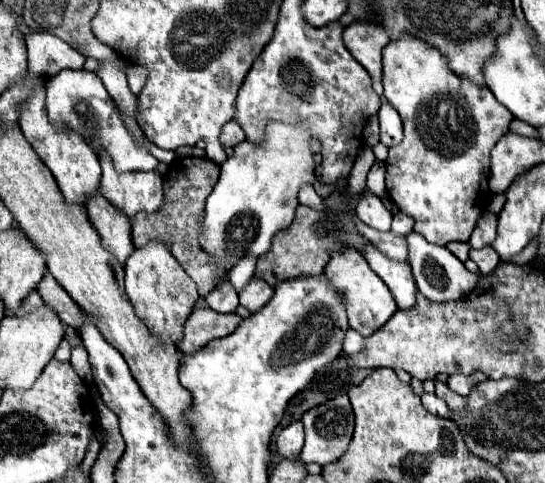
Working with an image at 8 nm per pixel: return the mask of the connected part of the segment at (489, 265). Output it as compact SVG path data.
M483 247L483 249L479 249L479 251L471 249L471 251L469 251L469 257L477 263L477 267L479 267L479 271L481 271L483 275L493 273L493 269L501 263L501 259L499 259L499 255L495 253L493 247Z

